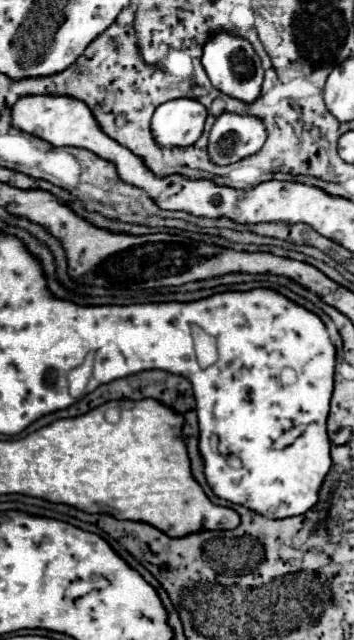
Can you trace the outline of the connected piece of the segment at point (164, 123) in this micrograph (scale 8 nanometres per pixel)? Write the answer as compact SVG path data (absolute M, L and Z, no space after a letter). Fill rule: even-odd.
M177 99L159 105L151 119L151 133L159 147L189 147L201 133L205 123L205 107L193 99Z

